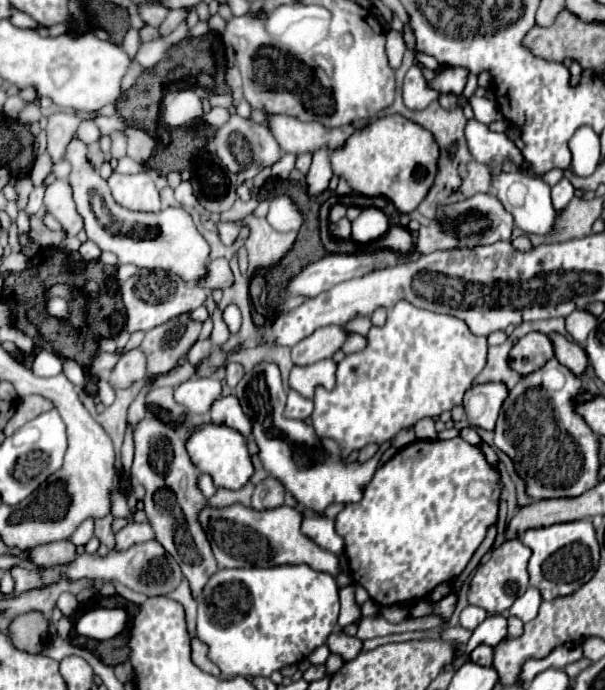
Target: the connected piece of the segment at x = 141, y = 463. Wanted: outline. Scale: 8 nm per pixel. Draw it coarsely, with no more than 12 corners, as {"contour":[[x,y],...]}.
{"contour":[[156,417],[134,427],[132,477],[156,541],[192,595],[218,571],[186,441]]}

